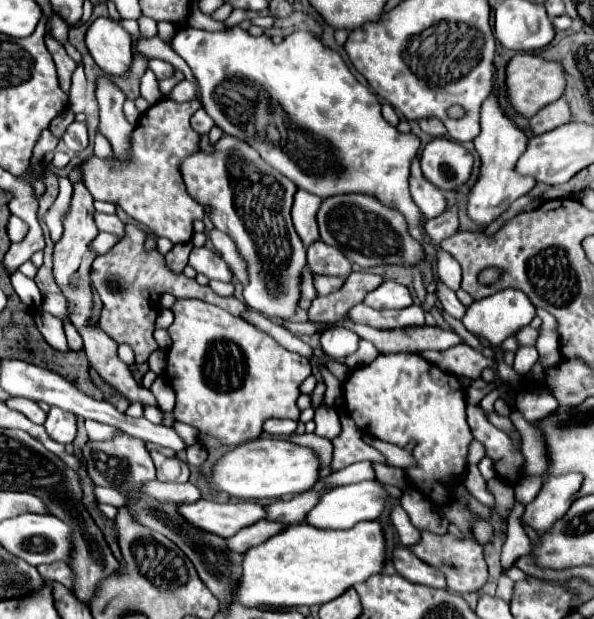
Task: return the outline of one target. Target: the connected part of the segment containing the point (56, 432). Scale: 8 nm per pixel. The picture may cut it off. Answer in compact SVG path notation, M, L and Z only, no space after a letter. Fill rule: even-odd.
M50 406L44 428L52 440L60 444L70 444L76 438L76 416L60 410L58 406Z

